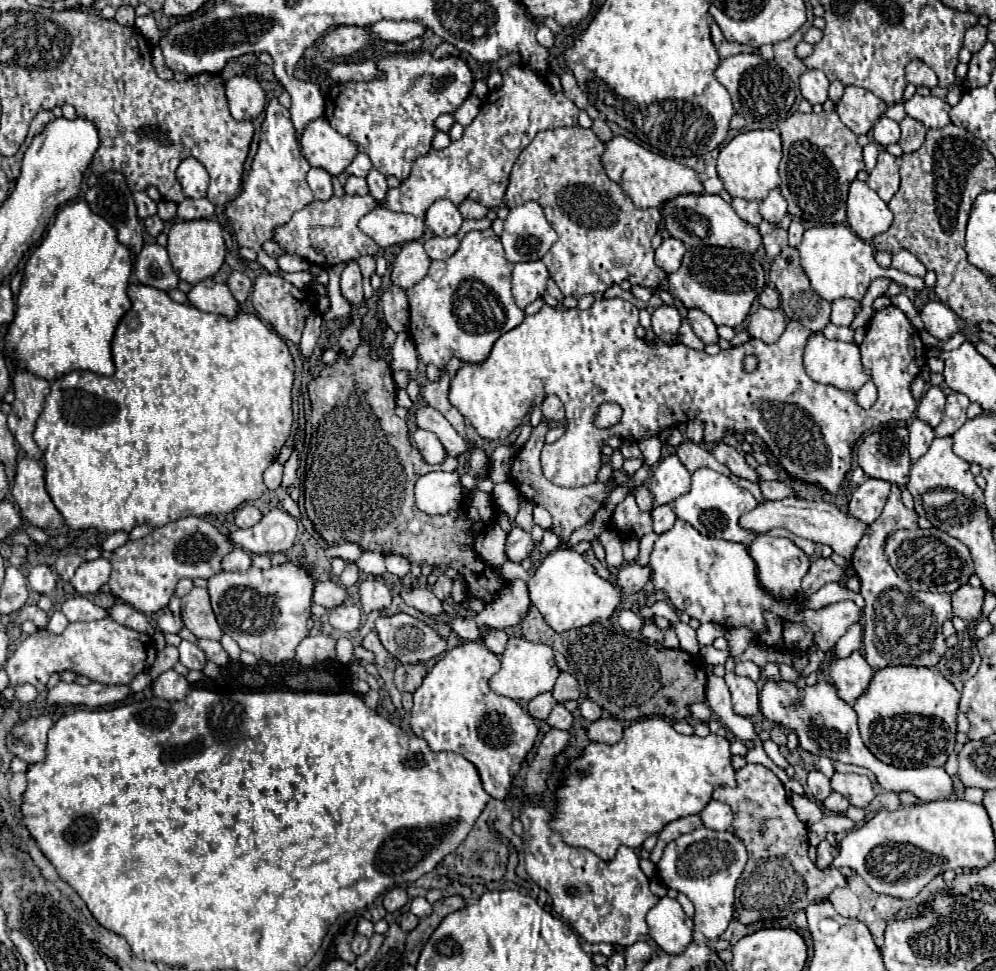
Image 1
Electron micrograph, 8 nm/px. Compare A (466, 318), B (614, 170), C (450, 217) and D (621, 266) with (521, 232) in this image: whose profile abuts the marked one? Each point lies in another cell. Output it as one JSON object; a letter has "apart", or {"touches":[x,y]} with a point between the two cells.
{"A":{"touches":[504,251]},"B":"apart","C":"apart","D":{"touches":[544,216]}}

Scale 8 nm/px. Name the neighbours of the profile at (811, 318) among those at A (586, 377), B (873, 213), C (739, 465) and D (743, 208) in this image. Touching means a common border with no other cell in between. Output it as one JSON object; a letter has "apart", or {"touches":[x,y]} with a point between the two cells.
{"A":{"touches":[802,324]},"B":"apart","C":"apart","D":"apart"}

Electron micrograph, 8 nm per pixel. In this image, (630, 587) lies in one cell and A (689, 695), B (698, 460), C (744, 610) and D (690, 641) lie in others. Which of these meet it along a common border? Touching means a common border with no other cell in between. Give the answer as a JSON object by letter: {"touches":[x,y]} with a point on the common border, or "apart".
{"A":{"touches":[553,628]},"B":"apart","C":{"touches":[650,571]},"D":"apart"}

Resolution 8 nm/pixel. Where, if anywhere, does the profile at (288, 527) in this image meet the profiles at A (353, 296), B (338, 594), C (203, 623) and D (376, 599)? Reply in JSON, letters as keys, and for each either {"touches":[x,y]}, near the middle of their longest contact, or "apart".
{"A":"apart","B":"apart","C":"apart","D":"apart"}

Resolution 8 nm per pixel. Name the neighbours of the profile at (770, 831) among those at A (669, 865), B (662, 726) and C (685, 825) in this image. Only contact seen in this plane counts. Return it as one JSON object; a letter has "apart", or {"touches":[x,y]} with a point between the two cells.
{"A":{"touches":[743,868]},"B":{"touches":[725,784]},"C":"apart"}

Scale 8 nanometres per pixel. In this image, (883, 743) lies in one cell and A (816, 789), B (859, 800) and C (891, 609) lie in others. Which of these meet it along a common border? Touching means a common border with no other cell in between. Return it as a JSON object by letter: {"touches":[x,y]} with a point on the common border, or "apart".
{"A":"apart","B":"apart","C":{"touches":[905,665]}}

